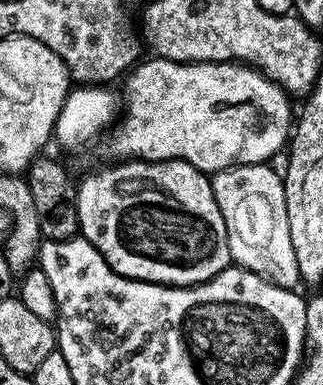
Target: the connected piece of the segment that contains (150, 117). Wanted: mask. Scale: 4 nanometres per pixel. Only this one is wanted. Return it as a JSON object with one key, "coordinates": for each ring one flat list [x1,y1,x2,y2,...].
{"coordinates":[[156,57,151,60,141,60,123,78,123,81,125,81,124,93,122,89,122,116,110,129,110,134,112,133,112,153,116,156,113,158,139,159,141,161,185,161,193,165,195,169,201,169,202,172,211,175,235,165,262,165,271,162,273,160,271,157,280,148,283,150,289,144,290,134,294,128,294,105,292,109,291,103,288,102,291,101,289,94,284,92,281,85,275,85,259,69,234,61,193,61,185,63,182,61,168,61,164,57]]}

